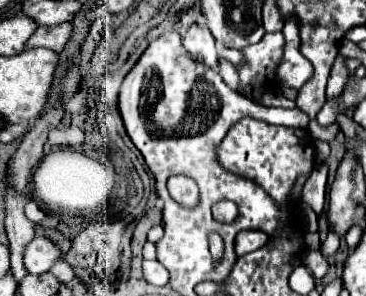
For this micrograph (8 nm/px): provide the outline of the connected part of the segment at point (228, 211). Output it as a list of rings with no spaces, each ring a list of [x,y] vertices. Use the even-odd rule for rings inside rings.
[[[220,201],[220,203],[214,205],[212,215],[214,215],[216,221],[222,221],[222,223],[232,221],[236,217],[236,203],[232,203],[232,201]]]

